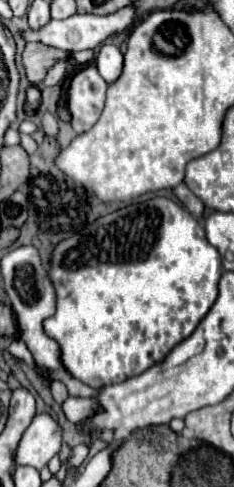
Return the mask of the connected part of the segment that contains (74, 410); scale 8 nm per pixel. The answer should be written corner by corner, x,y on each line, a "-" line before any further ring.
69,397
63,403
63,411
67,415
67,419
75,425
81,425
83,421
87,421
89,417
93,417
95,413
101,411
97,399
89,397
89,399
81,399
81,397

